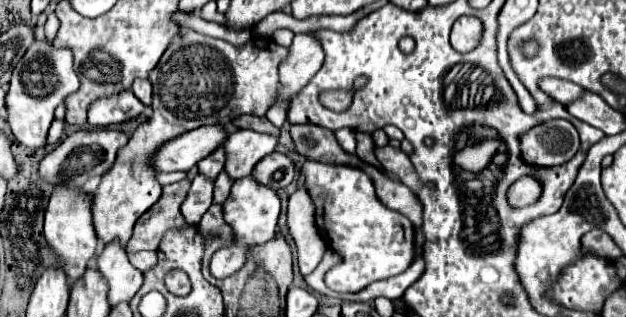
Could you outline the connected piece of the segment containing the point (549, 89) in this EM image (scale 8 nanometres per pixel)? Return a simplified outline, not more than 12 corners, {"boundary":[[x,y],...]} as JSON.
{"boundary":[[542,78],[538,86],[568,106],[586,94],[582,86],[562,78]]}

